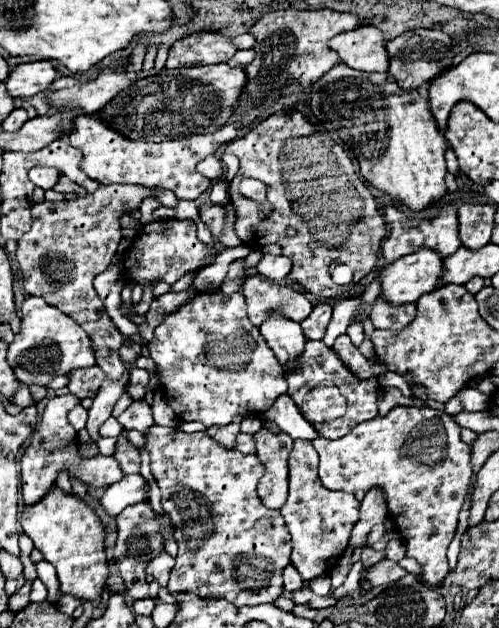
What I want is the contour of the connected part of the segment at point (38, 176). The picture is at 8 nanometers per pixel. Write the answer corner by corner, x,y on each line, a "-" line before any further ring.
35,167
29,171
29,179
41,189
53,189
55,183
59,181
59,171
53,167
43,167
43,169

